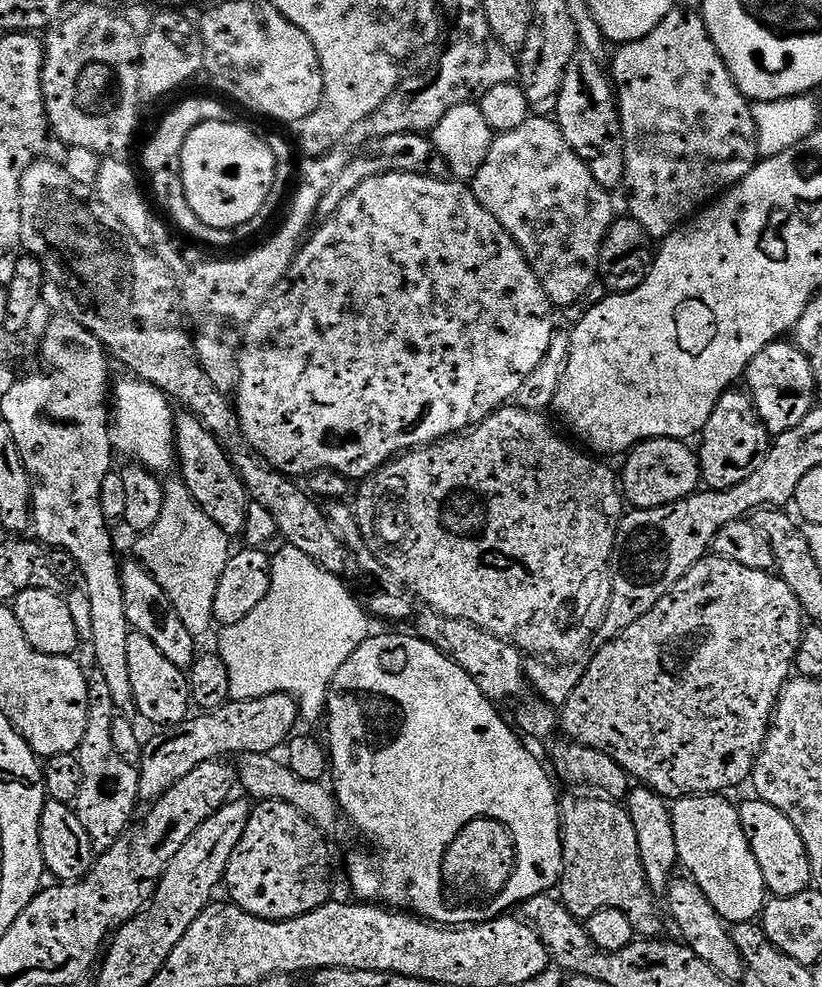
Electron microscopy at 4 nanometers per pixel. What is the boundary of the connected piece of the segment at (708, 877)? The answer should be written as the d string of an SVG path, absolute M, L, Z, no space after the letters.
M717 795L686 796L671 805L671 813L679 863L688 866L691 878L699 884L725 922L732 926L753 923L757 919L755 916L764 908L766 885L758 858L754 858L748 836L740 822L737 805Z

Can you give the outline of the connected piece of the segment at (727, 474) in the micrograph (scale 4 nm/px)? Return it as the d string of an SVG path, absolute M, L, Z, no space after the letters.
M727 393L720 398L700 434L706 443L714 445L710 448L710 458L699 460L698 466L702 468L705 487L717 492L728 490L740 482L740 473L750 462L750 456L754 454L754 442L758 442L756 438L760 438L760 430L764 426L747 395L734 393Z

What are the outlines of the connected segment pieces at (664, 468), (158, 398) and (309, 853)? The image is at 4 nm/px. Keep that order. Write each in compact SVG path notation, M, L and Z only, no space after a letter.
M645 440L643 444L636 445L627 457L624 476L622 472L622 492L627 503L637 510L658 508L660 500L672 504L675 502L672 496L686 500L694 492L693 486L688 485L692 480L692 466L694 470L691 456L691 450L682 440Z
M138 384L138 402L131 415L113 417L111 442L113 451L120 453L154 474L174 470L178 462L176 436L178 420L174 418L173 403L165 392L147 384Z
M276 802L268 807L257 807L251 813L239 854L232 857L228 866L226 884L232 887L231 903L252 916L275 922L306 915L329 903L333 899L332 887L336 884L336 852L328 845L328 840L329 837L292 804Z

